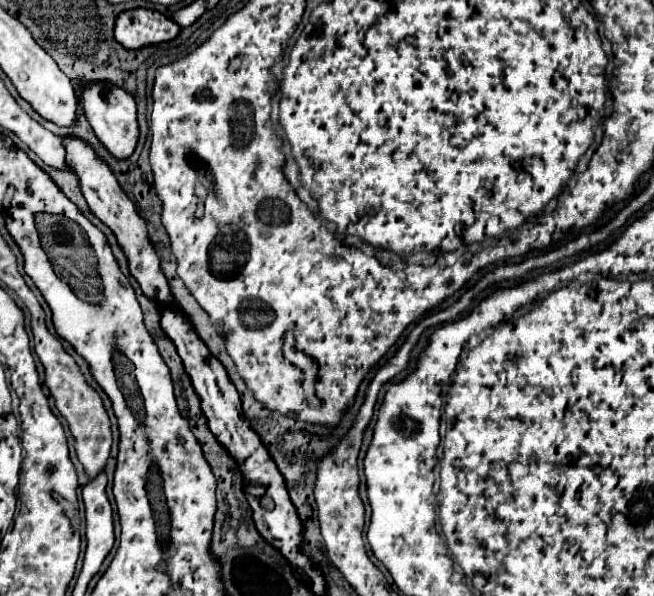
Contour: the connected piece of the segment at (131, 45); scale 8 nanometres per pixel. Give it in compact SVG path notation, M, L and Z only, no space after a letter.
M127 9L115 21L115 37L127 49L139 49L151 43L163 43L175 39L179 25L155 9Z

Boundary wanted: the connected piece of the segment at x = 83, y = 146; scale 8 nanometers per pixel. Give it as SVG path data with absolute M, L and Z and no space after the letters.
M65 135L61 139L61 145L65 147L65 163L77 175L83 197L89 203L89 209L93 211L95 217L99 217L115 233L119 245L123 247L123 251L129 259L129 271L139 281L143 293L153 301L175 305L175 299L169 293L169 285L167 285L165 277L161 277L161 267L159 267L159 261L157 261L157 253L153 253L153 245L149 245L145 221L137 215L137 209L135 209L133 201L125 195L125 191L117 183L113 171L105 163L105 159L99 157L97 151L81 137Z

